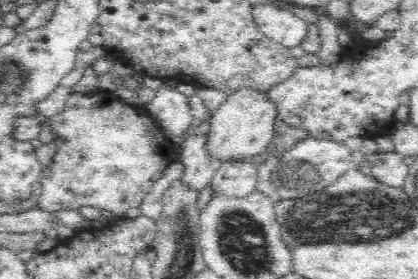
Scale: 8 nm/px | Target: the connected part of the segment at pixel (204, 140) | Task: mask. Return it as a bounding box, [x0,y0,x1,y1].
[181,132,225,189]

